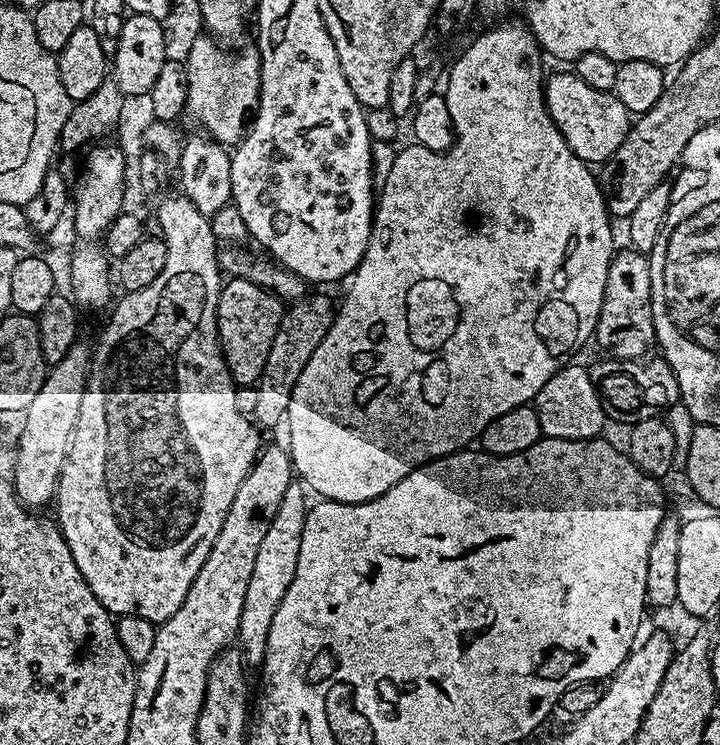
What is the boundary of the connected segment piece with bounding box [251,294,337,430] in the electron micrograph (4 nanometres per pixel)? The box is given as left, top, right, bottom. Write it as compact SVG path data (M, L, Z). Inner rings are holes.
M305 294L285 307L284 316L278 322L278 334L274 334L274 343L270 346L270 354L266 358L266 366L262 366L262 374L255 382L258 403L251 419L261 429L272 428L279 420L281 423L287 417L290 394L294 394L294 386L298 386L298 378L302 370L306 370L306 362L310 362L314 350L318 350L322 338L326 338L336 313L334 300L332 304L328 296Z

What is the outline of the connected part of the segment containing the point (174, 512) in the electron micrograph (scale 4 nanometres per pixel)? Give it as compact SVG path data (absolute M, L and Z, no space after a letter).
M182 194L175 195L166 197L154 208L154 216L156 212L156 220L161 228L159 231L168 251L162 274L158 274L158 278L154 278L150 286L121 295L121 300L115 301L116 309L115 304L111 309L112 321L101 330L100 337L96 340L96 348L94 344L91 349L82 407L78 410L78 422L72 431L72 441L60 471L54 497L54 516L60 525L60 533L66 538L70 554L82 578L86 578L90 590L94 590L98 602L102 602L102 606L111 612L113 617L136 615L138 618L148 619L155 626L170 619L178 610L178 606L182 606L194 578L198 576L198 570L202 568L202 562L206 560L206 554L210 554L214 538L218 536L218 530L222 528L222 522L226 518L226 510L230 510L230 502L234 502L234 494L238 494L238 486L242 486L246 474L250 474L256 457L262 451L261 429L249 417L237 411L234 398L238 385L226 366L224 351L220 348L216 311L222 287L222 273L218 259L218 241L212 229L211 219L204 216L202 210L198 210L198 206L190 202L190 198Z

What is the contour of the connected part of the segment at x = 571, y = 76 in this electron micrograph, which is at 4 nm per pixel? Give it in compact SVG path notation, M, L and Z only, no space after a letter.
M575 71L556 72L544 81L544 101L554 126L566 138L570 150L589 166L603 165L622 146L630 127L630 114L612 92L594 90L586 86Z

